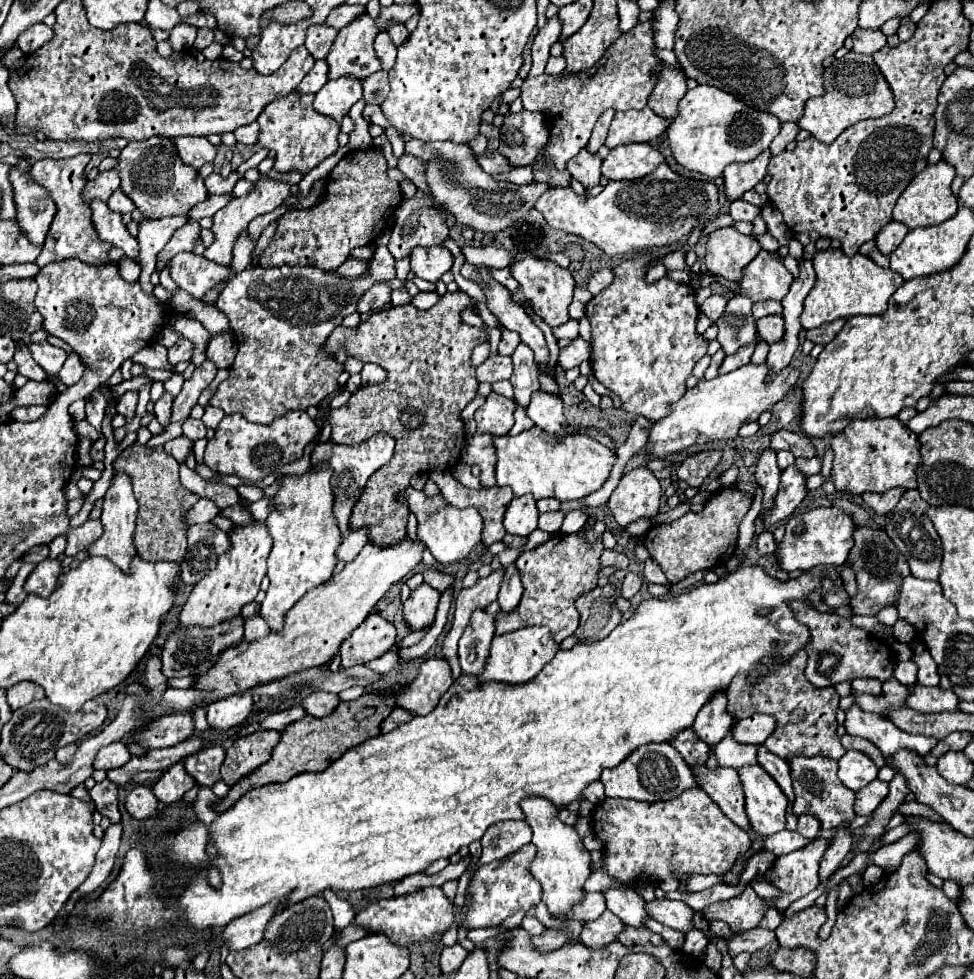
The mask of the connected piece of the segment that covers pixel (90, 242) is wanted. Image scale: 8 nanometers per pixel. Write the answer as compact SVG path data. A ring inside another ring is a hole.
M79 154L67 160L39 160L37 164L31 166L31 176L37 184L45 186L51 194L51 198L57 204L57 216L51 224L51 230L47 234L47 240L43 244L41 254L37 256L35 264L41 268L45 264L57 262L57 260L67 260L67 258L77 258L85 264L109 264L109 244L101 242L97 238L97 230L93 230L93 222L89 218L89 204L83 200L83 190L85 190L85 176L83 170L87 162L91 160L89 154Z

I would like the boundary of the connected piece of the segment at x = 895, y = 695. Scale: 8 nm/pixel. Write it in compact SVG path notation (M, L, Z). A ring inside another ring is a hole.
M895 678L883 684L883 694L881 696L871 696L871 694L857 694L855 702L867 710L867 712L877 712L885 714L891 708L901 708L905 704L905 698L909 694L909 688L899 684Z

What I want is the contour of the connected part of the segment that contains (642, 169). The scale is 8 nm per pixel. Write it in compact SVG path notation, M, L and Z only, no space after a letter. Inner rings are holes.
M621 144L603 160L601 174L609 180L635 180L663 164L661 152L649 144Z

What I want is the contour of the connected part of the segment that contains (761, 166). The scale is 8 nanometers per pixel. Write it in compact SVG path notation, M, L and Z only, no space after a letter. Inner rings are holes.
M765 150L761 156L757 156L751 162L745 164L729 164L723 172L725 180L725 198L729 202L739 200L747 190L751 190L755 184L763 180L767 174L767 164L769 164L769 150Z

